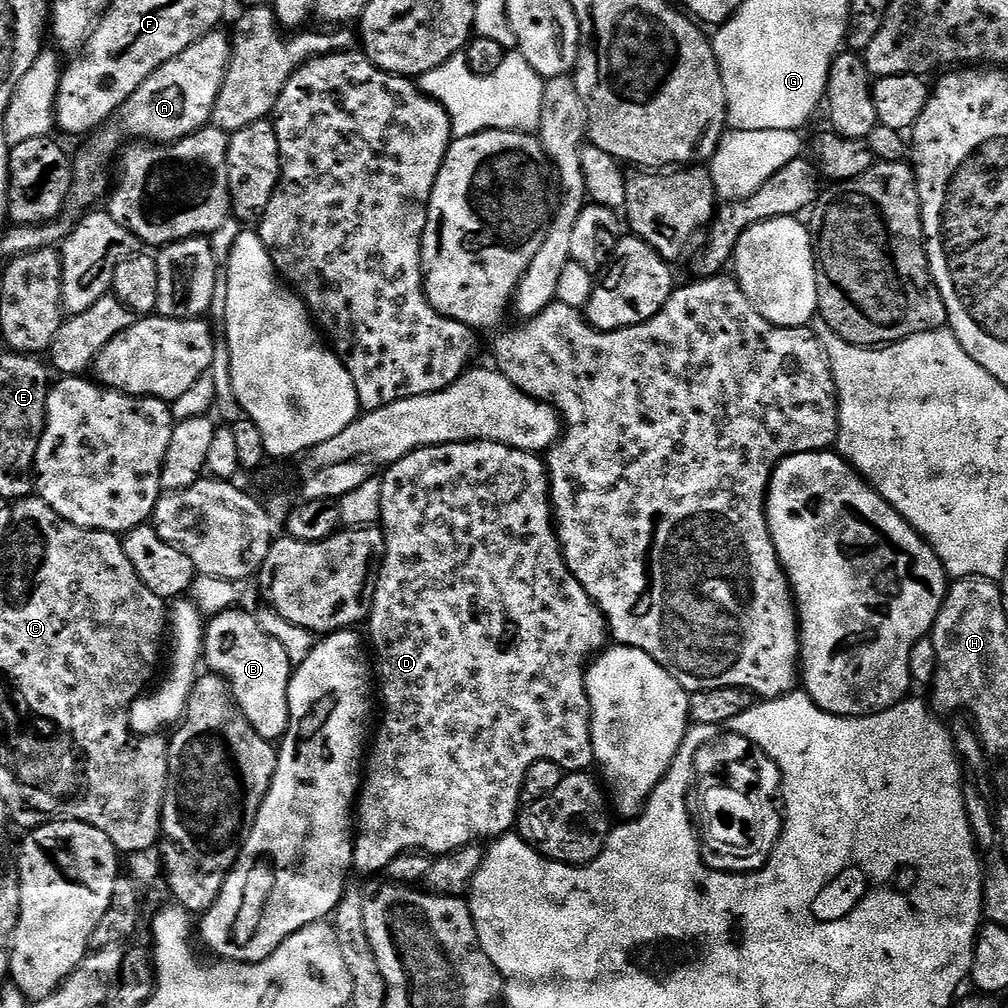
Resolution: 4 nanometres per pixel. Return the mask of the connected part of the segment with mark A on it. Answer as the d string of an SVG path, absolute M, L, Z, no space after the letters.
M220 31L205 32L189 48L182 50L182 54L178 54L174 58L170 58L170 62L158 66L158 70L154 70L154 74L150 74L150 78L146 78L146 82L142 82L142 86L138 86L138 90L134 90L134 94L123 104L118 115L107 121L99 130L91 133L81 143L85 144L81 146L80 153L75 153L72 161L70 200L73 205L76 203L78 207L84 208L80 210L88 210L95 205L92 204L95 200L109 195L108 167L112 164L112 155L116 151L116 155L121 151L122 145L125 143L125 141L123 142L124 136L136 136L132 138L139 138L144 142L160 140L159 142L164 144L171 143L173 140L180 140L183 136L190 135L191 132L197 132L199 128L205 127L211 121L214 102L218 98L218 90L222 90L222 82L226 78L226 70L232 57L232 42L229 33Z

